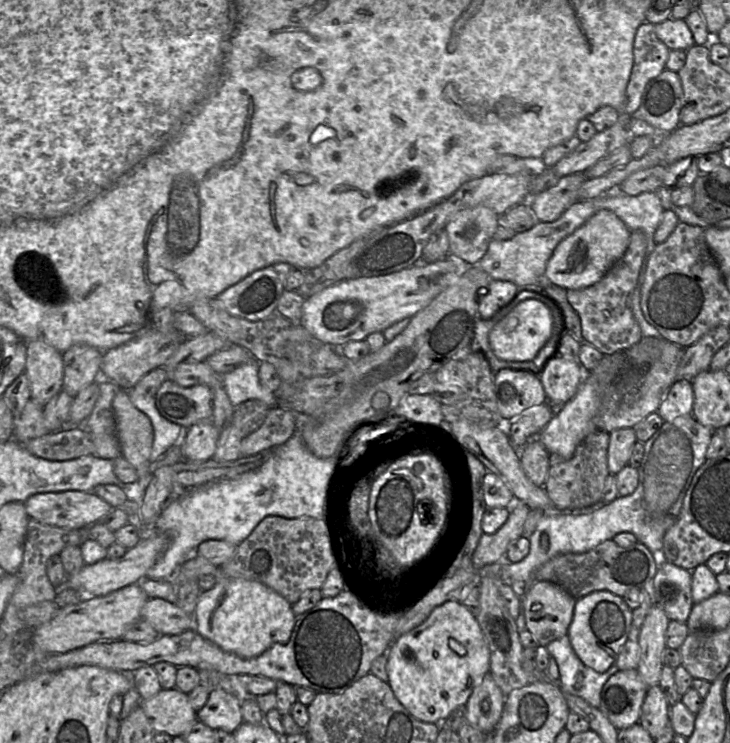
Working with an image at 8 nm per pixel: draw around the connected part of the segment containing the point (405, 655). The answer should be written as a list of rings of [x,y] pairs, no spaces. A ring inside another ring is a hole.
[[[447,601],[436,607],[428,618],[419,626],[396,639],[387,651],[386,671],[389,676],[389,685],[399,702],[418,720],[440,724],[450,713],[461,705],[466,705],[473,689],[479,680],[490,672],[490,651],[487,641],[476,617],[459,601]]]

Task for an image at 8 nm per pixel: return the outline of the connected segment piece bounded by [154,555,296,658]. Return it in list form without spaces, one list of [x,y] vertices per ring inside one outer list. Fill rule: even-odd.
[[[199,555],[195,556],[192,559],[185,561],[180,566],[177,566],[175,568],[172,576],[169,577],[168,580],[154,580],[154,581],[169,581],[170,583],[174,583],[176,585],[176,590],[177,590],[177,594],[178,594],[178,583],[181,584],[181,583],[183,583],[184,580],[189,580],[189,579],[199,579],[200,576],[204,576],[204,575],[214,576],[215,580],[216,580],[216,584],[211,590],[202,591],[201,595],[197,601],[197,605],[196,605],[195,612],[194,612],[194,629],[201,636],[214,642],[216,645],[218,645],[224,651],[234,653],[234,654],[244,657],[244,658],[258,656],[258,655],[262,654],[264,651],[266,651],[274,643],[286,644],[289,641],[292,631],[293,631],[293,628],[295,626],[295,621],[296,621],[296,616],[294,615],[293,610],[292,610],[292,604],[290,604],[282,595],[280,595],[274,589],[272,589],[271,587],[269,587],[263,583],[253,581],[253,580],[246,580],[243,578],[230,577],[222,571],[221,566],[216,566],[213,563],[211,563],[208,559],[206,559],[202,556],[199,556]]]

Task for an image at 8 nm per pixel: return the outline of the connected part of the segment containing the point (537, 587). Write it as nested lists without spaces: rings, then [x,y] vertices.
[[[547,580],[535,581],[520,599],[526,628],[540,645],[547,646],[568,633],[576,599],[564,588]]]

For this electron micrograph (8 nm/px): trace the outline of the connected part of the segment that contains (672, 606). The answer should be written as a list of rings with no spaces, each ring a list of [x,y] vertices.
[[[661,560],[651,585],[654,603],[662,607],[669,620],[686,623],[694,605],[691,571]]]

